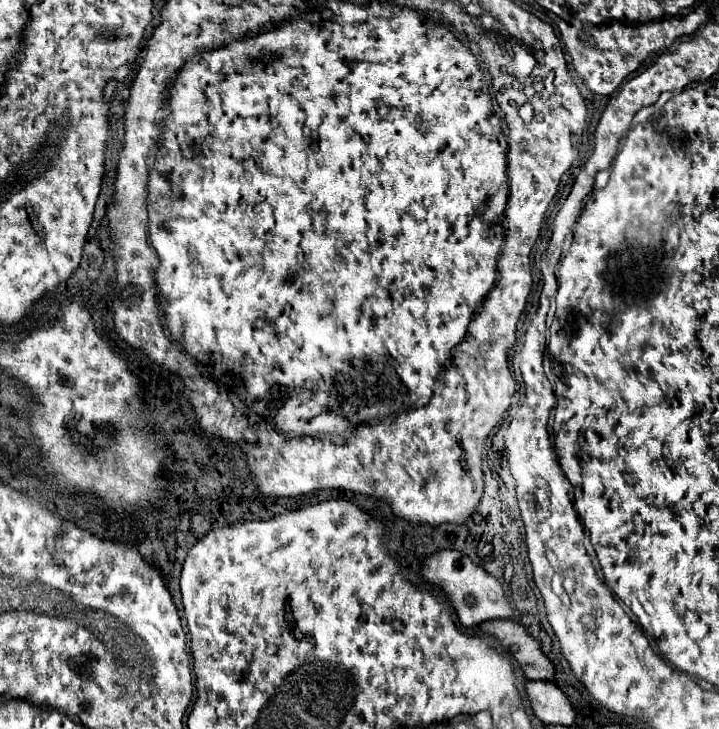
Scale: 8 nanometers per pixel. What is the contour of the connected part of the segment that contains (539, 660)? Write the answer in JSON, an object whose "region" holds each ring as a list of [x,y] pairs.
{"region":[[[494,619],[494,621],[484,621],[480,625],[480,629],[486,631],[488,635],[494,635],[508,649],[512,649],[512,655],[520,663],[522,673],[526,675],[526,679],[554,681],[552,663],[542,653],[538,641],[532,639],[520,623],[516,623],[512,619]]]}

